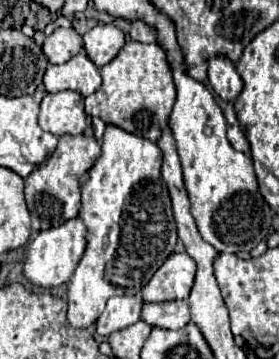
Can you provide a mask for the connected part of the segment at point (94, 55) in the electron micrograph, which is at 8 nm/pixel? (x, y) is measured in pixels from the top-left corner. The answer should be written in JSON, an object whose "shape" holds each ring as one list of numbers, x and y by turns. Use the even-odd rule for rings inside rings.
{"shape":[[97,24,93,30,89,30,83,36,83,44,85,44,85,52,87,56,99,66,103,68,105,64,109,64,119,50,125,46,125,34,121,28,117,28,115,24]]}

